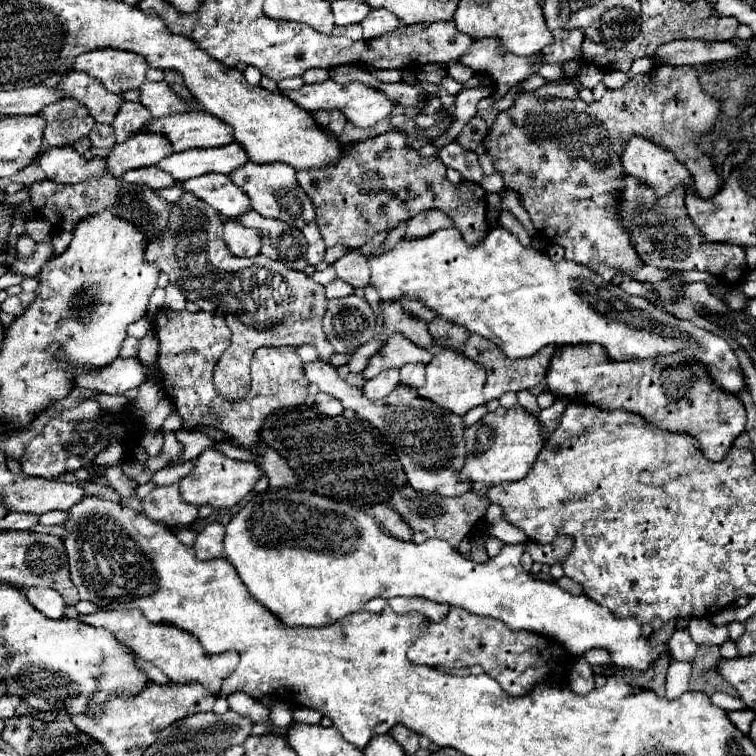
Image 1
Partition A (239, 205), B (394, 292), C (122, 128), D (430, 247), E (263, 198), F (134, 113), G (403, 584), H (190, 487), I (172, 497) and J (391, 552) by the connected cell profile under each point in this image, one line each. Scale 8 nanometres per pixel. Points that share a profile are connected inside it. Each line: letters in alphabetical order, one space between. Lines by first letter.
A
B D
C F
E
G J
H
I

